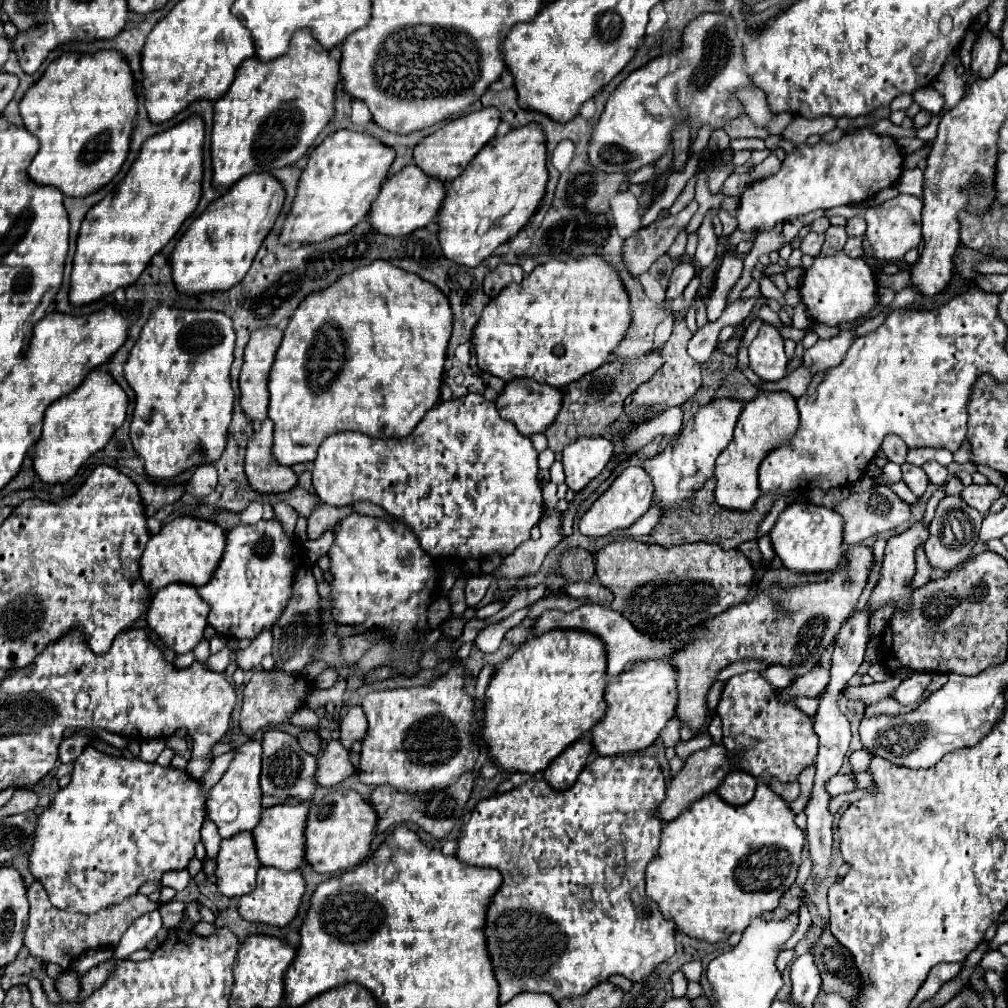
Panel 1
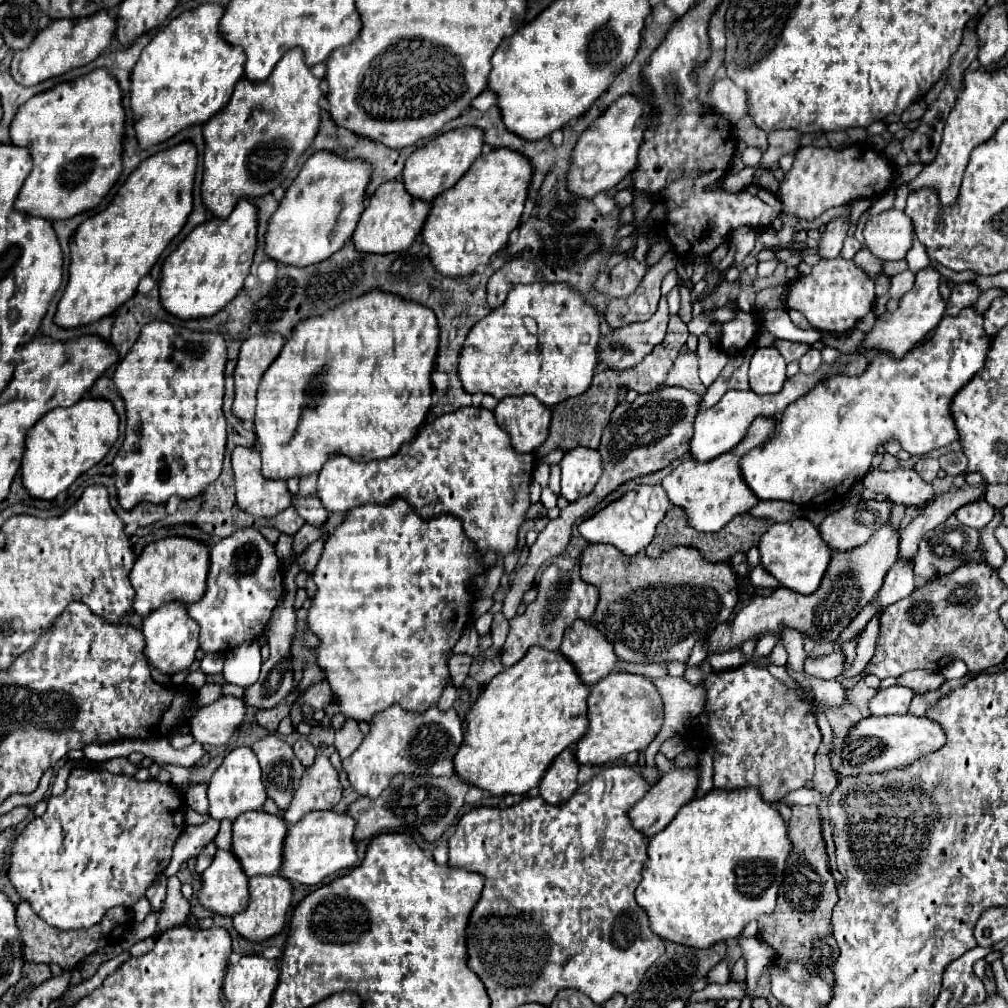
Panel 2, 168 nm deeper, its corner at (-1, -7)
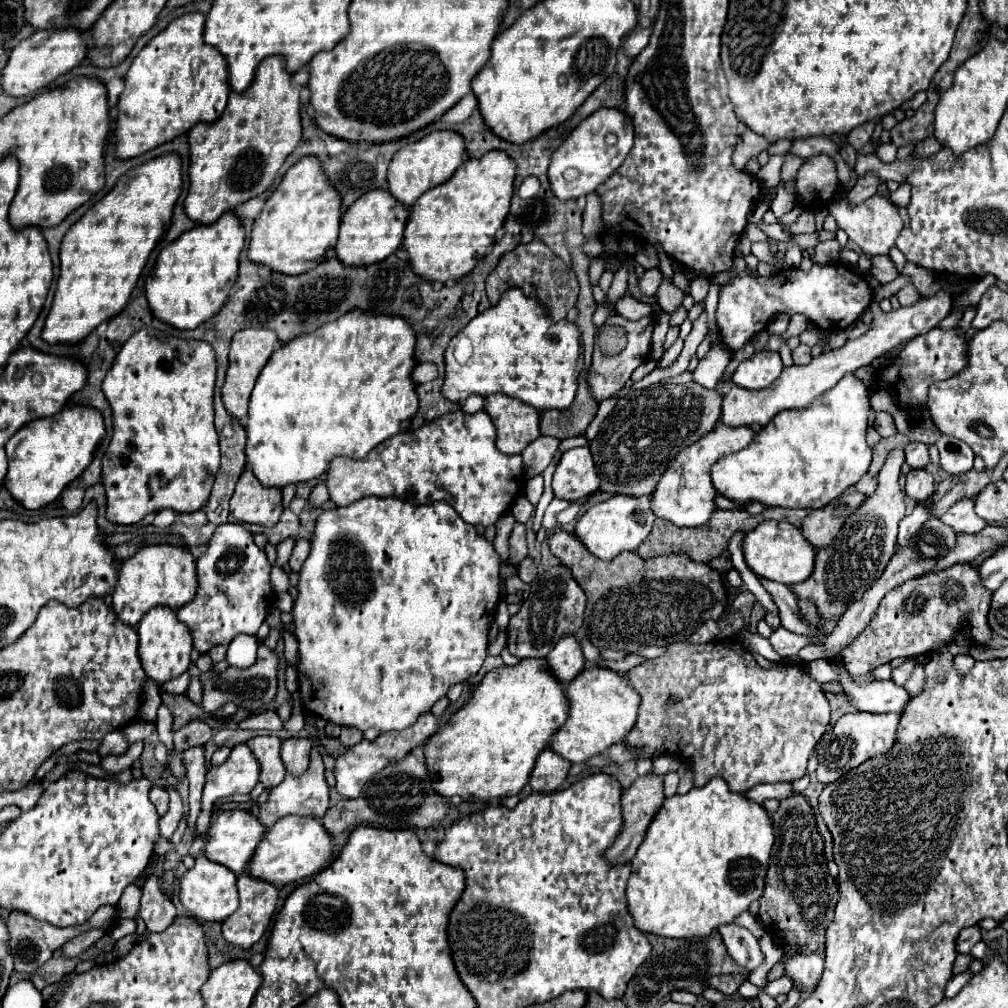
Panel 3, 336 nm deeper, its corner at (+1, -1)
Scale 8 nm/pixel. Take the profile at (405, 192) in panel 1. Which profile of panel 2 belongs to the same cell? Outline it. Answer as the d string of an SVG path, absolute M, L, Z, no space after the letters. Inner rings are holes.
M399 180L385 182L369 198L367 208L363 210L359 224L353 232L353 244L359 252L367 252L367 254L403 252L419 236L427 214L429 214L429 204L415 202L415 198L411 198L407 194L407 190L403 190L403 182L399 182Z

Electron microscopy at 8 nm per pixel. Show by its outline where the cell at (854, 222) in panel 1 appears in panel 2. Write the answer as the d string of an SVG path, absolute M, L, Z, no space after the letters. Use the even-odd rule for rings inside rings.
M847 238L843 244L843 250L841 250L841 258L853 260L853 256L859 252L859 248L861 248L861 244L857 238Z

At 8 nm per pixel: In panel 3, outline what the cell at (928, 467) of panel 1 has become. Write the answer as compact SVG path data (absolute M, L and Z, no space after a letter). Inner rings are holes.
M913 442L913 444L907 444L905 448L905 462L911 466L911 468L925 468L929 464L929 450L925 444L921 442Z

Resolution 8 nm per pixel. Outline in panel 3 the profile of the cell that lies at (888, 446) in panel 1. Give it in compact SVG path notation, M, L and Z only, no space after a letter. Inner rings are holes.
M877 412L875 430L881 434L881 438L891 438L891 436L895 436L895 434L897 434L897 428L895 428L893 416L891 416L889 412Z

